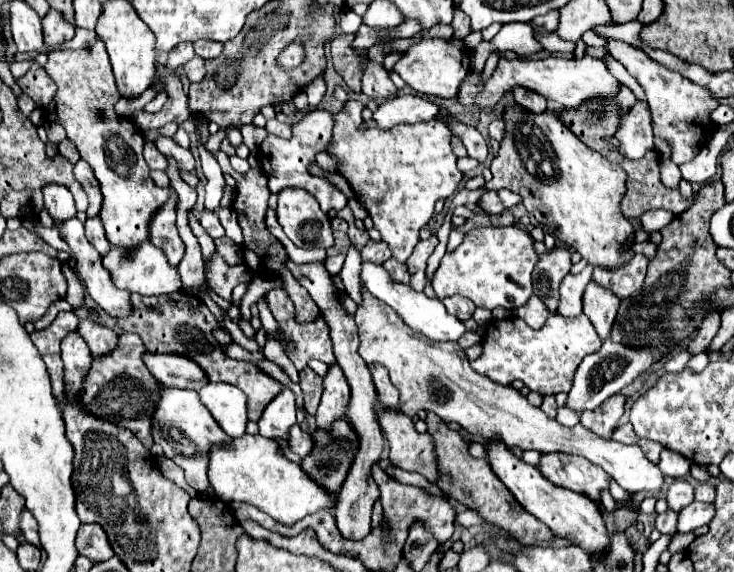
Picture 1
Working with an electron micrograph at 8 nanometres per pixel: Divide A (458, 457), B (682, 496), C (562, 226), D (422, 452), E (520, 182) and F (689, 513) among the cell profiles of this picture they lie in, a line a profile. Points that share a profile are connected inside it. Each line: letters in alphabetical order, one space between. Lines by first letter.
A
B
C E
D
F

